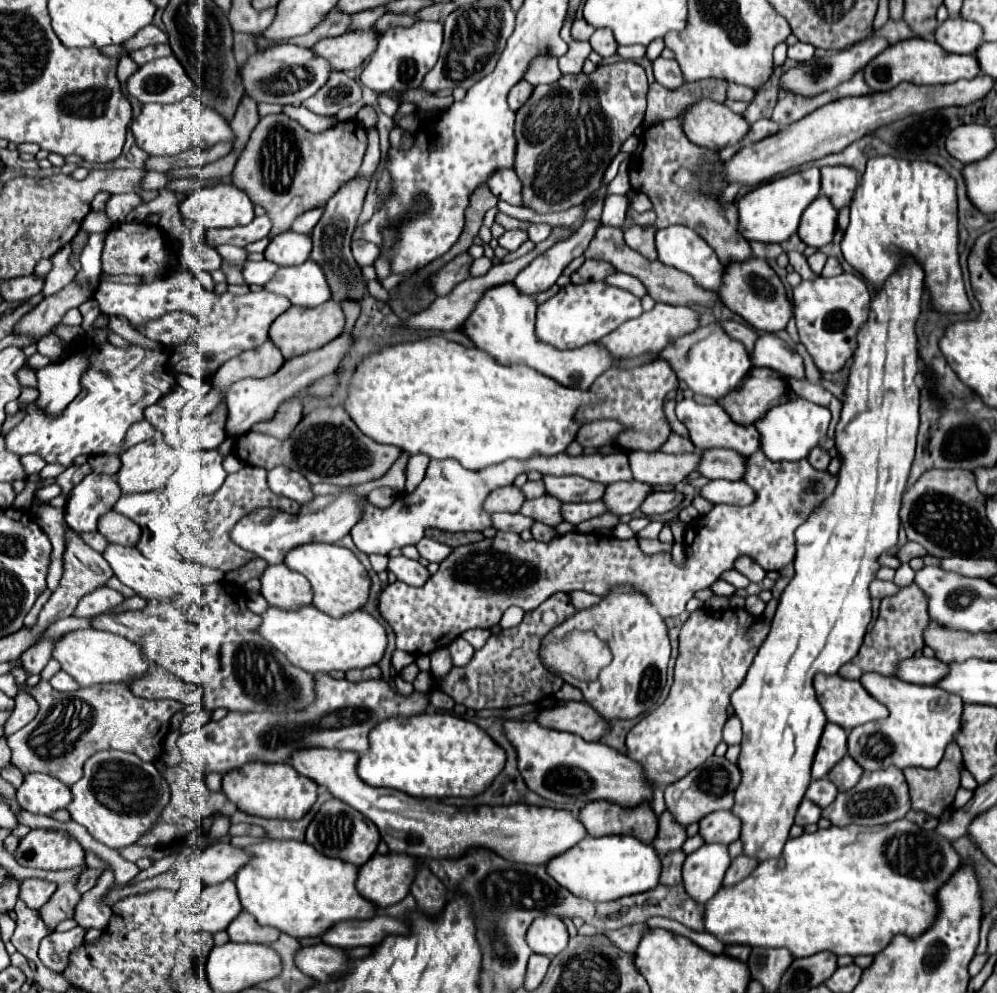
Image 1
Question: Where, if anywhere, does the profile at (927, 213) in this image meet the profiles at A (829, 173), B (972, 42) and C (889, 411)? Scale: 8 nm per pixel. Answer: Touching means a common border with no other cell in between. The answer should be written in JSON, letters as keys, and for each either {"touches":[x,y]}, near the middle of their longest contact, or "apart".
{"A":{"touches":[854,190]},"B":"apart","C":{"touches":[900,263]}}

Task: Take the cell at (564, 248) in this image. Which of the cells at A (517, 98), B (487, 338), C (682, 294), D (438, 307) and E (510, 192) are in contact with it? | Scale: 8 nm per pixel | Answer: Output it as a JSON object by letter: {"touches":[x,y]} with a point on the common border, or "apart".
{"A":"apart","B":{"touches":[520,291]},"C":{"touches":[591,240]},"D":{"touches":[542,254]},"E":"apart"}

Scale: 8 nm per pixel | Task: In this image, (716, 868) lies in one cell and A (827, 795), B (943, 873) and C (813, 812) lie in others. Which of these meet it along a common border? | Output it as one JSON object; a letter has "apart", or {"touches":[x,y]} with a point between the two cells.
{"A":"apart","B":{"touches":[714,894]},"C":"apart"}

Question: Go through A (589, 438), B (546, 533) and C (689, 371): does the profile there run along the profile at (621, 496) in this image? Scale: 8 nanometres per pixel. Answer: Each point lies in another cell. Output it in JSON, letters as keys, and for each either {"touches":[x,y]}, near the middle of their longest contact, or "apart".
{"A":"apart","B":"apart","C":"apart"}

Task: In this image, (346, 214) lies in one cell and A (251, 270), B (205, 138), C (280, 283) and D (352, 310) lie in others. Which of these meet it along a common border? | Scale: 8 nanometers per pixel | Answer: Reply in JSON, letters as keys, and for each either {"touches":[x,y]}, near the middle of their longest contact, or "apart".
{"A":"apart","B":"apart","C":{"touches":[325,276]},"D":{"touches":[350,298]}}

